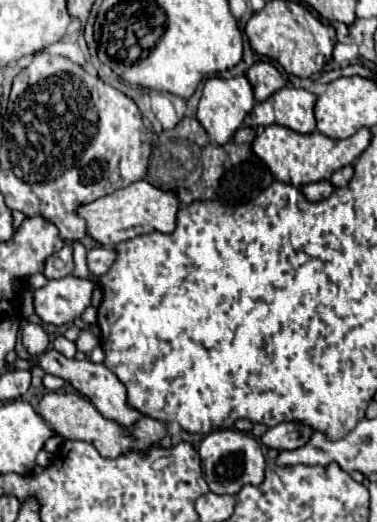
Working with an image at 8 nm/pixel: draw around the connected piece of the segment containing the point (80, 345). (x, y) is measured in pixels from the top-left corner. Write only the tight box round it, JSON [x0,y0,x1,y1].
[77,329,99,353]

